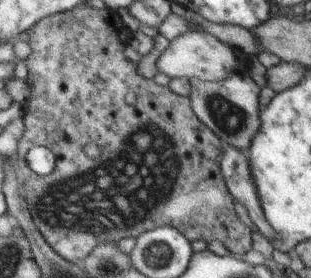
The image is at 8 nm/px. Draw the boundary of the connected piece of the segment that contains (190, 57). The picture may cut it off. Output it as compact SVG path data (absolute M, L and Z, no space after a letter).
M188 31L173 38L168 46L161 52L155 62L157 72L162 72L170 78L184 76L184 78L197 78L203 81L214 81L225 79L236 71L238 64L246 64L246 58L232 50L231 46L224 44L218 38L202 31Z

